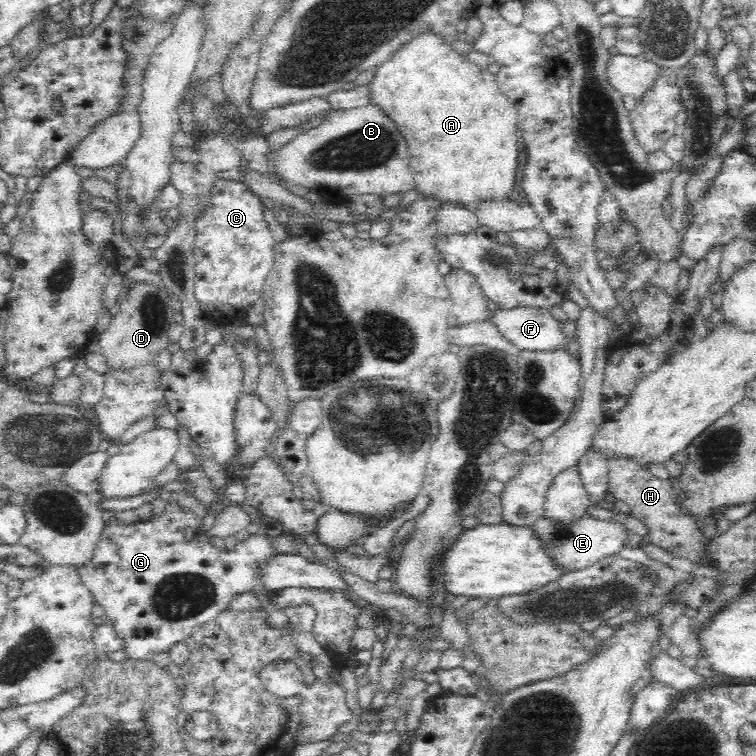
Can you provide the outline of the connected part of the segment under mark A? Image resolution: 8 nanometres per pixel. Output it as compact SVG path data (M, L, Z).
M432 33L412 39L374 70L376 74L370 83L372 103L396 122L396 129L404 134L415 188L423 197L474 212L484 202L508 201L518 166L518 112L499 90L491 72L479 68Z

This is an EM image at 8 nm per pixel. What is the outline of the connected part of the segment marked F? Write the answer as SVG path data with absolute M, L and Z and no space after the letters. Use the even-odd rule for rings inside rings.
M492 307L488 320L520 351L568 350L568 340L560 321L554 319L548 309L522 307L504 310Z

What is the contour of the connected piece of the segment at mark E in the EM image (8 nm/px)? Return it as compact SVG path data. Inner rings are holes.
M584 515L576 522L562 525L560 522L540 517L532 526L539 536L542 545L548 549L548 555L554 557L554 561L571 571L587 568L596 564L602 558L616 555L628 545L628 529L622 523L611 522L610 519L600 520Z

